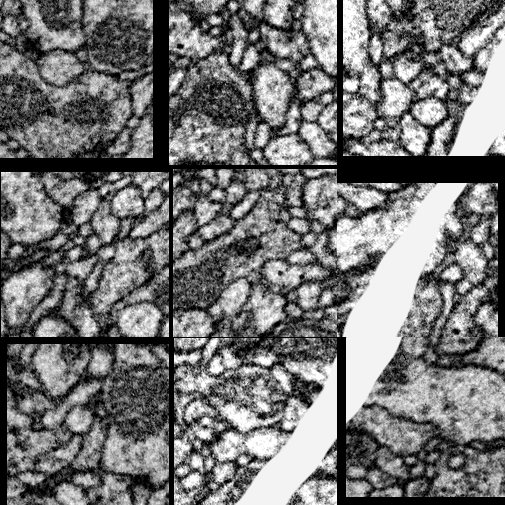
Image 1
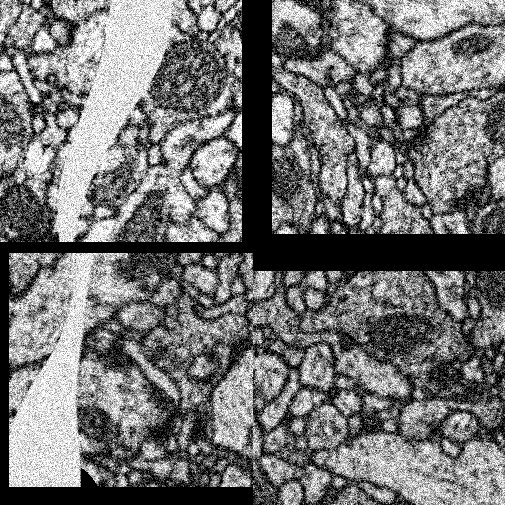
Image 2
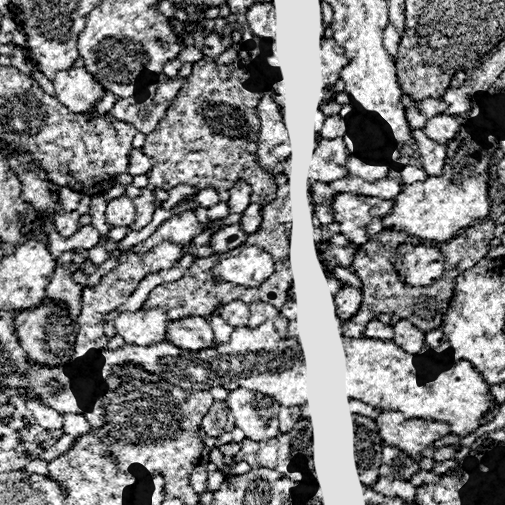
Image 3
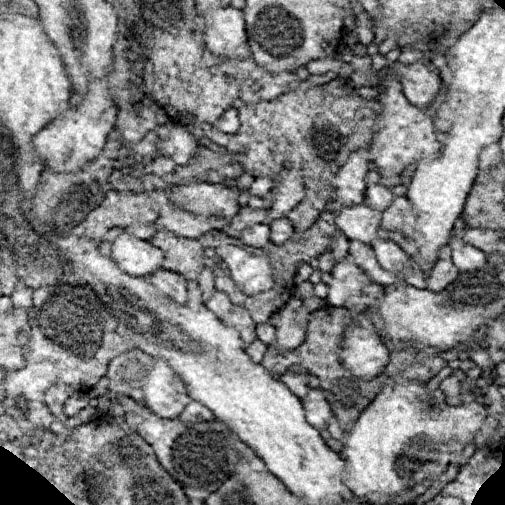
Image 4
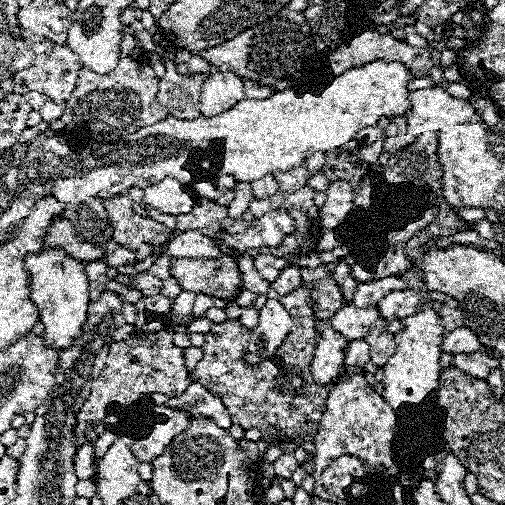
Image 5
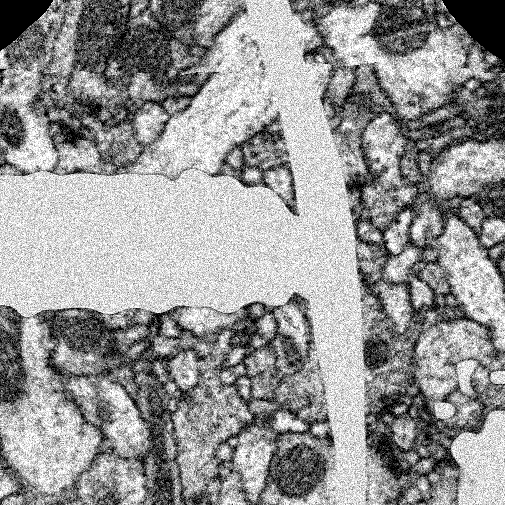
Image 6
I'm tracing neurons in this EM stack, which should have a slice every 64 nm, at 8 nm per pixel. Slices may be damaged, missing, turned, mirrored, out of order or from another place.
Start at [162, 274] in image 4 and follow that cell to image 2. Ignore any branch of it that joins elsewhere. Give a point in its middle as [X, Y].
[212, 161]

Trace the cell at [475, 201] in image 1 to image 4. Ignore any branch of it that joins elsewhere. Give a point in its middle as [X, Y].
[500, 337]

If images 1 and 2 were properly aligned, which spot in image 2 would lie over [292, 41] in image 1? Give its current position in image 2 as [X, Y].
[422, 423]

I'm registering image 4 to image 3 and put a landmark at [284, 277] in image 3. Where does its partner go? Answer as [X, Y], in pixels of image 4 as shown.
[275, 299]

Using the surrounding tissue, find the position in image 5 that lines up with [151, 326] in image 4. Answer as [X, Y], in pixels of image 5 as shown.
[178, 146]

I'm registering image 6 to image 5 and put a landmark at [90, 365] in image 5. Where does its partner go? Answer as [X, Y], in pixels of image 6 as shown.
[167, 447]

